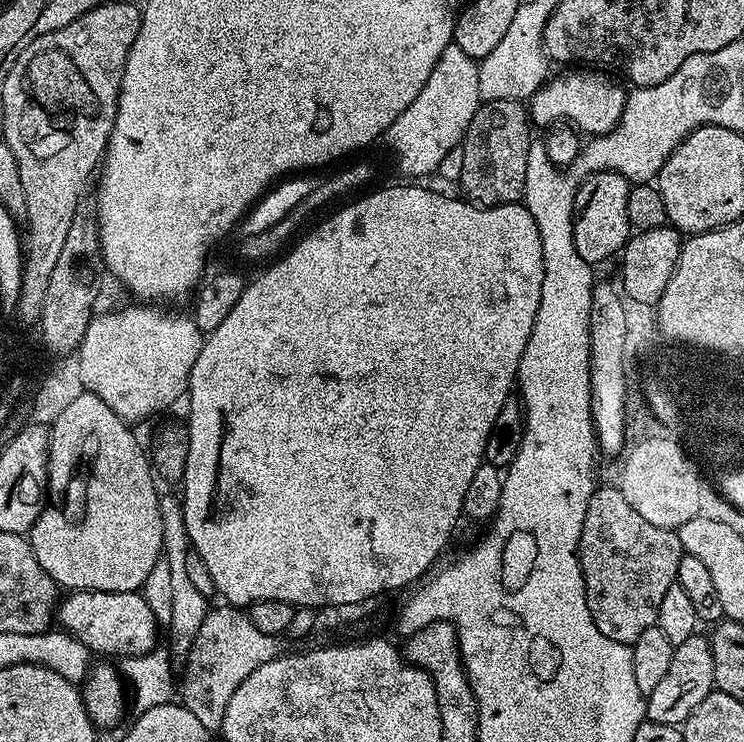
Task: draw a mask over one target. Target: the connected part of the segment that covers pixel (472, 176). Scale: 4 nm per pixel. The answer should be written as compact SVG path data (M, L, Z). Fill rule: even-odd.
M485 100L470 118L462 147L458 152L458 185L463 199L480 208L497 208L503 204L519 204L524 198L526 170L528 169L528 151L534 142L534 136L528 133L530 127L529 109L518 100Z

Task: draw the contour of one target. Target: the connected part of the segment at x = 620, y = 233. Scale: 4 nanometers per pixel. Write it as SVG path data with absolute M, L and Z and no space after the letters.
M596 172L576 189L576 205L572 211L574 247L588 264L599 266L603 260L615 257L627 244L630 225L626 198L630 198L631 189L632 184L620 172Z

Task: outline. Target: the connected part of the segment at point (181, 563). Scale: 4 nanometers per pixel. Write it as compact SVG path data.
M168 482L161 483L158 488L162 514L162 542L164 543L162 559L170 566L170 578L174 578L174 614L172 621L166 625L166 632L168 632L166 648L173 661L183 662L190 654L190 646L194 646L194 638L198 635L198 626L202 626L202 618L206 618L210 610L210 600L190 583L186 571L186 554L190 551L190 545L184 521L184 508L176 508L177 493L172 488L173 485Z

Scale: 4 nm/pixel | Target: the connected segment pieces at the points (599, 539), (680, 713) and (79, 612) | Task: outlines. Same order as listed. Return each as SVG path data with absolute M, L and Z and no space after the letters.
M597 487L586 506L580 535L580 569L594 626L606 638L629 646L642 635L642 630L656 627L658 606L662 606L666 590L676 583L678 562L685 555L677 533L646 522L622 498L619 487Z
M703 634L686 638L686 642L673 647L669 669L658 682L658 687L646 698L647 719L663 724L683 725L698 706L698 702L702 702L702 698L710 695L715 688L711 639Z
M72 590L67 593L68 596L59 601L58 604L58 624L63 631L69 632L82 646L88 648L89 653L96 654L101 652L101 657L112 658L108 656L120 656L127 658L129 656L141 656L147 652L152 652L158 647L156 640L156 631L158 625L154 618L154 610L146 606L143 595L140 592L90 592L87 590Z

